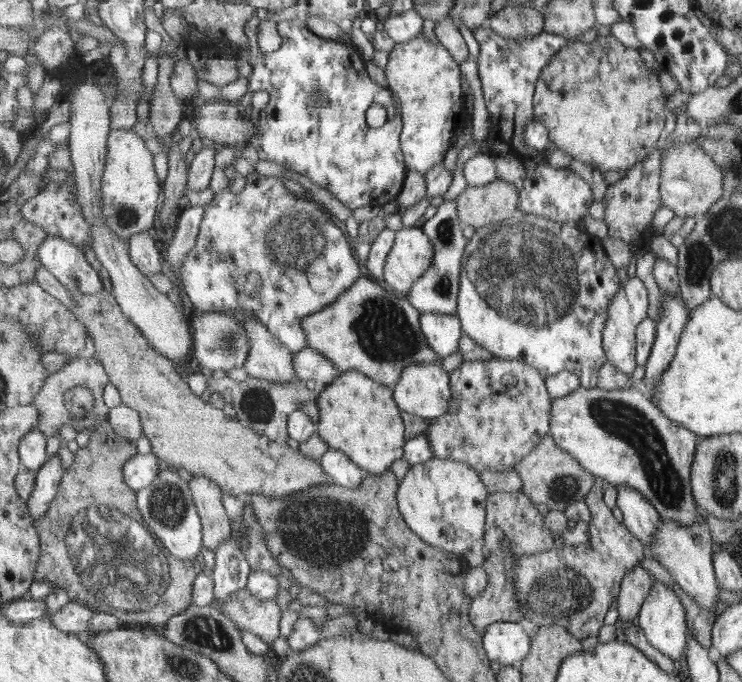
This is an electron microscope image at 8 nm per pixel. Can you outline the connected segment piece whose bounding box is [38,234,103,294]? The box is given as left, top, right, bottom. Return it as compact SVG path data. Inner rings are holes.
M48 234L41 243L38 257L67 291L85 294L102 292L99 271L89 264L81 249L63 237Z

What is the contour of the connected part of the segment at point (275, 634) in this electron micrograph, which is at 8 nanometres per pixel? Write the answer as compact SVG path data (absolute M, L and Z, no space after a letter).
M239 590L235 595L231 595L221 602L217 602L215 598L215 605L218 605L219 609L236 624L236 627L242 632L252 632L257 636L260 636L267 644L271 645L275 642L279 636L281 636L281 630L279 630L279 622L281 622L281 608L279 604L273 600L259 600L255 598L253 594L249 593L249 590Z

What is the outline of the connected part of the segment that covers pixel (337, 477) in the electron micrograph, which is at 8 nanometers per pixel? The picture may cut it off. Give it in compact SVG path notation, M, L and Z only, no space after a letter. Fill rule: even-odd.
M329 448L320 463L334 484L357 488L365 482L366 471L343 452Z

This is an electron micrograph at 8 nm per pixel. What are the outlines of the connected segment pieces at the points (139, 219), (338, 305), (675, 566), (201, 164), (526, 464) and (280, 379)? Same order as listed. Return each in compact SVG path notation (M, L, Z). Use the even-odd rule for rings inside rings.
M131 129L111 130L102 186L102 214L108 227L127 241L146 230L152 232L161 211L162 188L155 172L153 152L147 148L145 136L139 136Z
M361 277L331 306L305 318L303 328L305 328L305 335L309 338L309 347L333 361L339 371L357 370L368 375L372 380L390 387L399 384L401 376L411 366L442 365L444 361L429 345L429 340L421 329L420 311L408 300L407 295L402 295L395 290L385 291L383 286L379 286L370 277Z
M661 518L661 522L647 553L665 567L673 582L699 606L719 611L720 604L716 598L719 584L716 583L715 571L712 569L712 541L706 523L684 526L666 518Z
M206 143L201 152L193 154L188 167L187 191L198 191L210 188L215 170L215 148Z
M549 435L515 468L523 479L523 492L535 503L545 504L550 510L566 513L573 503L585 501L588 492L595 486L595 475L587 470L572 454L561 450Z
M252 314L246 316L245 329L252 348L246 365L248 375L273 384L293 382L297 378L294 353Z

